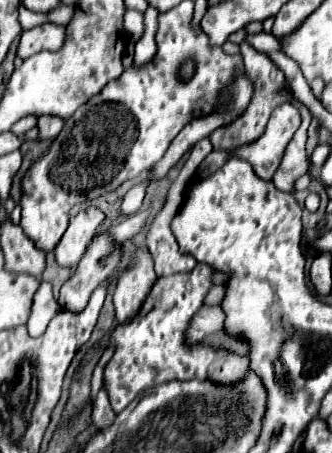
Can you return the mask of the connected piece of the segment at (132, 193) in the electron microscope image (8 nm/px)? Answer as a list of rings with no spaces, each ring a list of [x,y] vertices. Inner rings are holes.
[[[135,185],[135,187],[131,187],[131,189],[127,191],[127,195],[123,197],[121,211],[127,213],[127,215],[133,215],[135,211],[141,209],[143,197],[145,197],[145,185]]]

